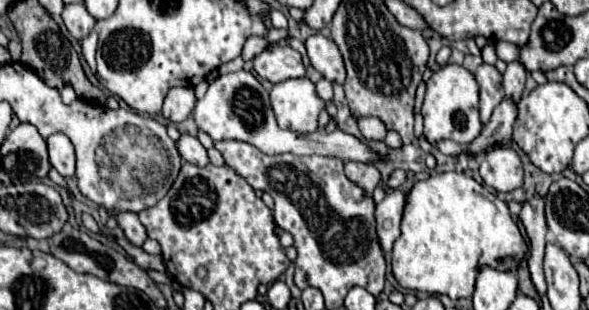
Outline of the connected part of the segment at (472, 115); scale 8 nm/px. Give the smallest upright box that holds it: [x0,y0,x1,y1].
[422,63,482,145]

